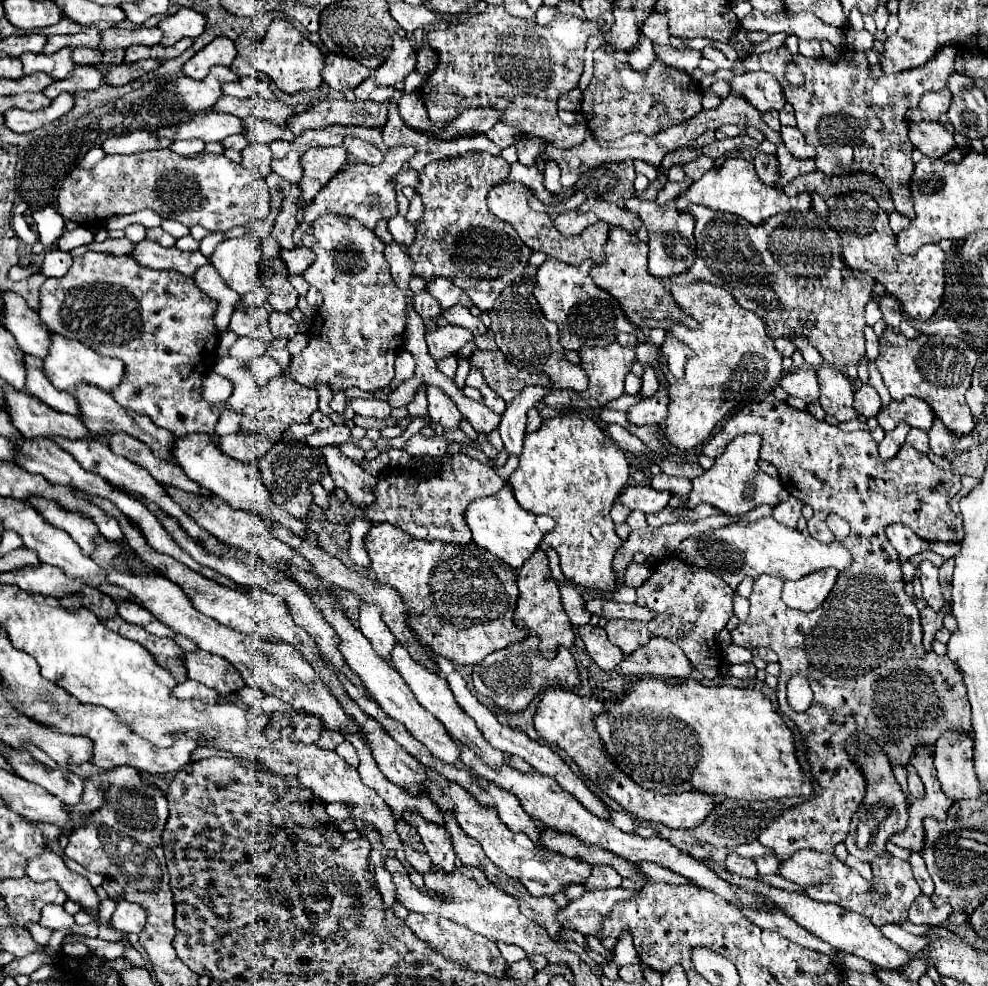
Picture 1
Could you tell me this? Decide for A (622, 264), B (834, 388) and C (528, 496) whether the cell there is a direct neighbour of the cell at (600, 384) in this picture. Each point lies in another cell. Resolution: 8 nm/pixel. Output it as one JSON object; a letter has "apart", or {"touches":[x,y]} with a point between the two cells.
{"A":"apart","B":"apart","C":{"touches":[572,409]}}

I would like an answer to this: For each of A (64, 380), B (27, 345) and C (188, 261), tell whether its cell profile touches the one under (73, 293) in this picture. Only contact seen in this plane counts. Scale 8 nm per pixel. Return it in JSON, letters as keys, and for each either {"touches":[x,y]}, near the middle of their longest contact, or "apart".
{"A":{"touches":[97,352]},"B":{"touches":[42,322]},"C":{"touches":[159,269]}}

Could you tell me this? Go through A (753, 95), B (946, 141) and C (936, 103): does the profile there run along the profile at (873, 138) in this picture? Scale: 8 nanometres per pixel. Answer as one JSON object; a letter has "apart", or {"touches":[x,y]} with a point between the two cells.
{"A":{"touches":[776,79]},"B":{"touches":[908,137]},"C":{"touches":[930,90]}}

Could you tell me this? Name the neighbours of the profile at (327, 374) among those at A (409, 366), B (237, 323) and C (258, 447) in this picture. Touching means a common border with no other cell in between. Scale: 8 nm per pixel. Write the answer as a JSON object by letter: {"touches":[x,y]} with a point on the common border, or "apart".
{"A":{"touches":[394,366]},"B":"apart","C":{"touches":[298,382]}}

